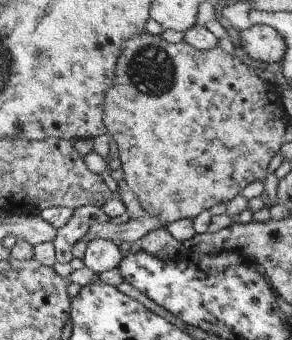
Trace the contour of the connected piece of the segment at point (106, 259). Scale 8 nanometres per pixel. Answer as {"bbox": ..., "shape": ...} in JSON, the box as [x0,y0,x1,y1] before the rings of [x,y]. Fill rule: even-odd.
{"bbox":[82,238,140,274],"shape":[[[93,238],[93,240],[87,241],[87,248],[85,248],[82,258],[83,266],[95,274],[100,274],[118,268],[124,252],[135,253],[140,249],[139,238],[135,242],[125,245],[124,250],[112,240]]]}

